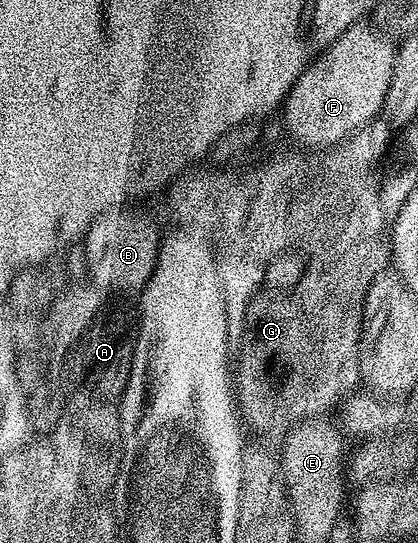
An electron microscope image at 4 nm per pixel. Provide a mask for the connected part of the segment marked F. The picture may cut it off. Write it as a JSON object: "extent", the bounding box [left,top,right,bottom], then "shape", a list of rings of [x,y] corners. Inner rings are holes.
{"extent":[283,24,394,150],"shape":[[[352,24],[326,52],[307,65],[291,86],[283,105],[288,135],[293,135],[301,143],[298,145],[306,149],[329,150],[371,123],[384,109],[394,55],[394,41],[376,24]]]}

